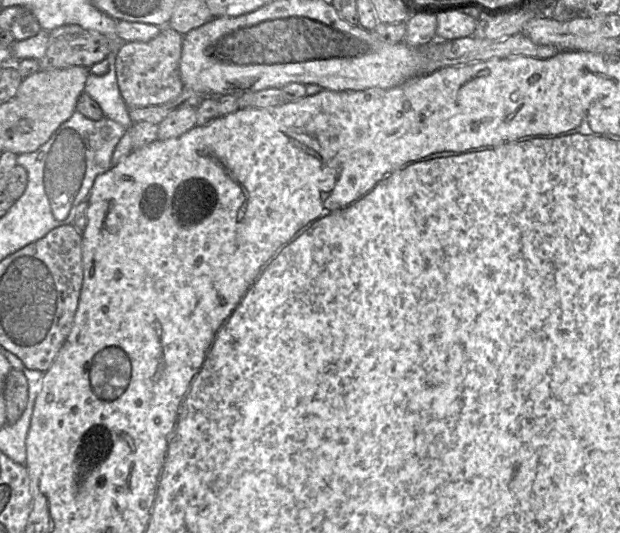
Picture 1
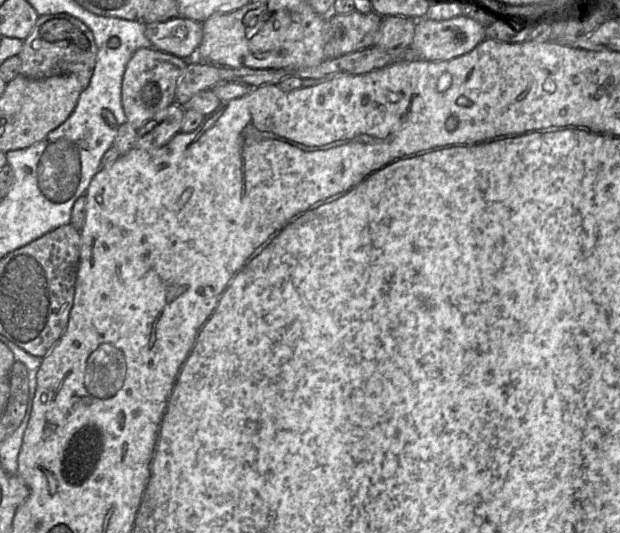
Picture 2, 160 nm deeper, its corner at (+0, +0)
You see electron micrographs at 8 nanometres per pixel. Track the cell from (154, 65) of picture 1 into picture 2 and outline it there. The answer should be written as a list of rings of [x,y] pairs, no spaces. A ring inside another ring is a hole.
[[[153,47],[138,49],[129,60],[122,81],[122,106],[127,123],[139,130],[160,112],[174,104],[178,82],[188,65],[188,60]]]

